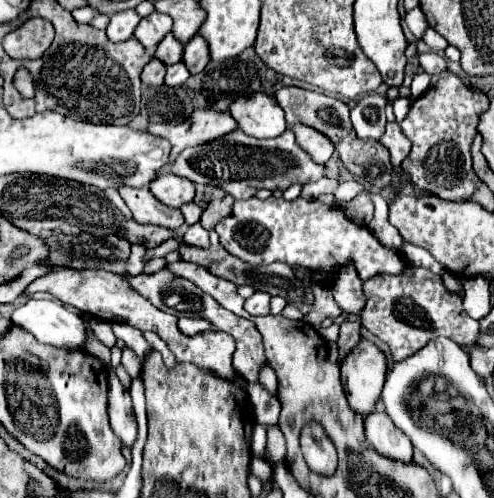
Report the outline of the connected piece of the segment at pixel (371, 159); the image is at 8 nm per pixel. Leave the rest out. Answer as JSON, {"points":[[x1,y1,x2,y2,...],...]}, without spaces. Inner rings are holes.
{"points":[[295,86,279,88,275,92,275,98,285,112,287,126,293,126,299,122,299,124,311,126,311,128,319,130,321,134,325,134,333,142,333,146,339,154,339,160,347,172,351,172,353,176,357,176,357,178,361,178,361,180,365,180,377,188,385,188,391,184,393,166,389,162,387,148,383,148,377,140,363,140,363,138,355,136,355,130,351,128,351,120,349,120,349,106,343,100,331,98,331,96,325,96,319,92,295,88]]}

